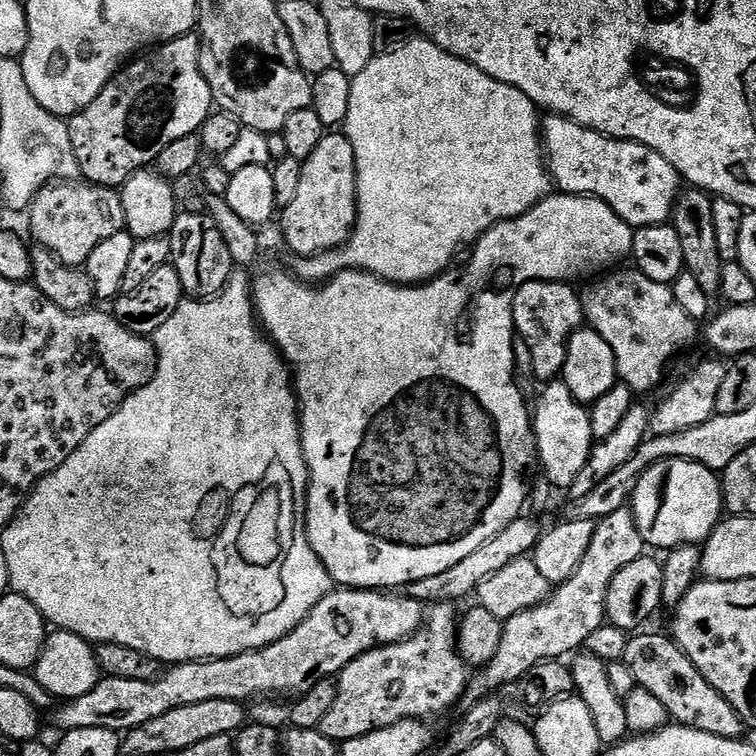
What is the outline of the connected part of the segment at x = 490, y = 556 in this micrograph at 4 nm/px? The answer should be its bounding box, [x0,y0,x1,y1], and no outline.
[406,518,542,602]

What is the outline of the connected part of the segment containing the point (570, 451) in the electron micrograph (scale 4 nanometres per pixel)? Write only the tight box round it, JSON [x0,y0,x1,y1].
[531,378,594,490]

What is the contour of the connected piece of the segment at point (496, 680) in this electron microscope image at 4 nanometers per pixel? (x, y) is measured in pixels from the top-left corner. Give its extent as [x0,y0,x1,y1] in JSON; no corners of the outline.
[466,507,646,701]

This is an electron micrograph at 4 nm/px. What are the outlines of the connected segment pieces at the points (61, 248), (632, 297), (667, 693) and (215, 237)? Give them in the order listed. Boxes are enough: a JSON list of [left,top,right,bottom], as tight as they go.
[[26,182,125,268],[579,270,698,394],[623,631,746,740],[167,211,234,300]]

